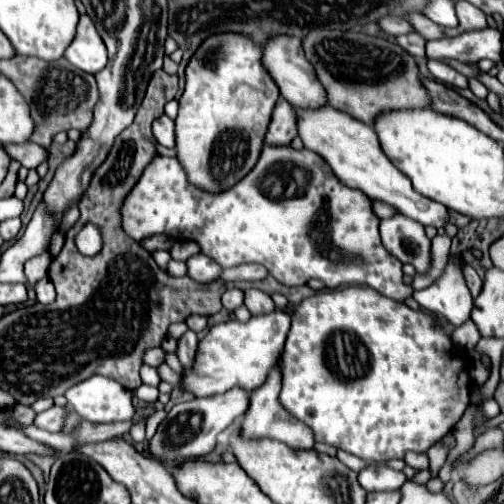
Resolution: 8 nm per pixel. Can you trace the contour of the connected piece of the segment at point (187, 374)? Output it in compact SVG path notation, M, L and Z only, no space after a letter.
M275 309L273 313L251 317L247 323L231 319L211 327L207 337L199 343L193 371L185 369L181 375L181 383L197 397L225 393L233 387L243 387L251 393L255 387L261 387L267 381L267 375L279 363L289 325L291 317Z

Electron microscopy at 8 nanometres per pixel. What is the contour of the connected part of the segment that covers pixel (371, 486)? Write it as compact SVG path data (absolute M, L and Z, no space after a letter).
M369 465L359 471L359 483L365 491L387 491L403 485L403 473L385 465Z

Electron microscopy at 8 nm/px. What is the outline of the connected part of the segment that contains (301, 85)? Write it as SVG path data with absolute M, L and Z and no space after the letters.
M275 37L271 39L265 49L263 49L263 65L267 71L271 71L271 77L279 85L281 95L299 109L319 109L327 105L327 93L321 85L321 81L315 75L313 65L307 61L303 53L303 43L301 39L291 39L291 37Z

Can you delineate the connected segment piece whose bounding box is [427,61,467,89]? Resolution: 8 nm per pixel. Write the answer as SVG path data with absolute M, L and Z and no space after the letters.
M427 61L427 69L431 71L431 75L433 75L437 81L441 81L441 83L445 83L445 85L449 85L449 87L461 87L461 89L467 87L467 77L461 75L461 73L457 73L455 69L451 69L451 67L445 65L445 63Z

